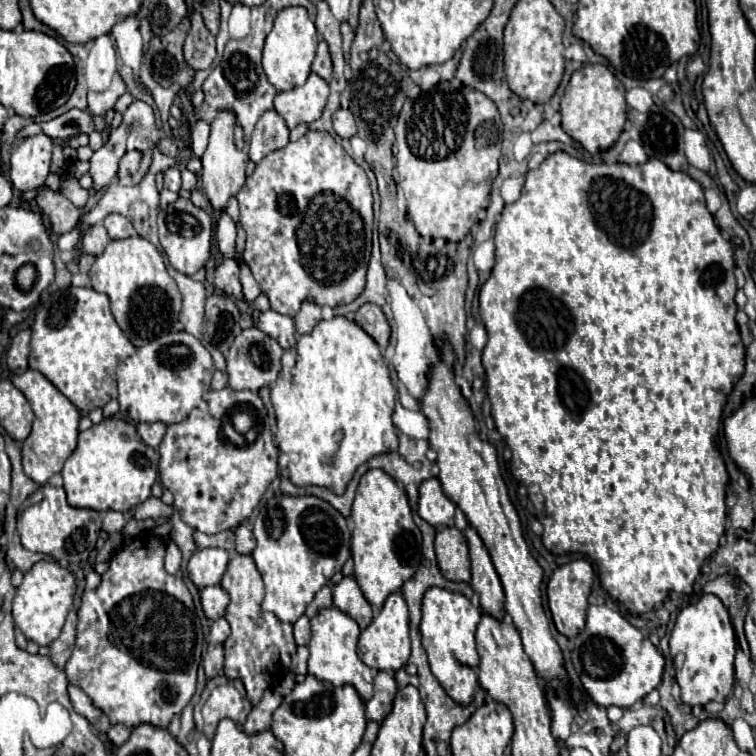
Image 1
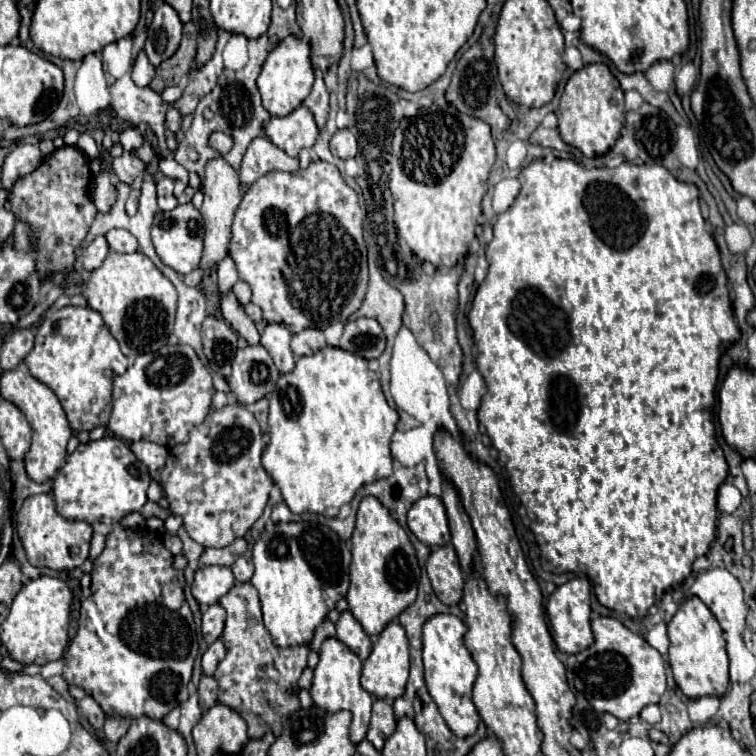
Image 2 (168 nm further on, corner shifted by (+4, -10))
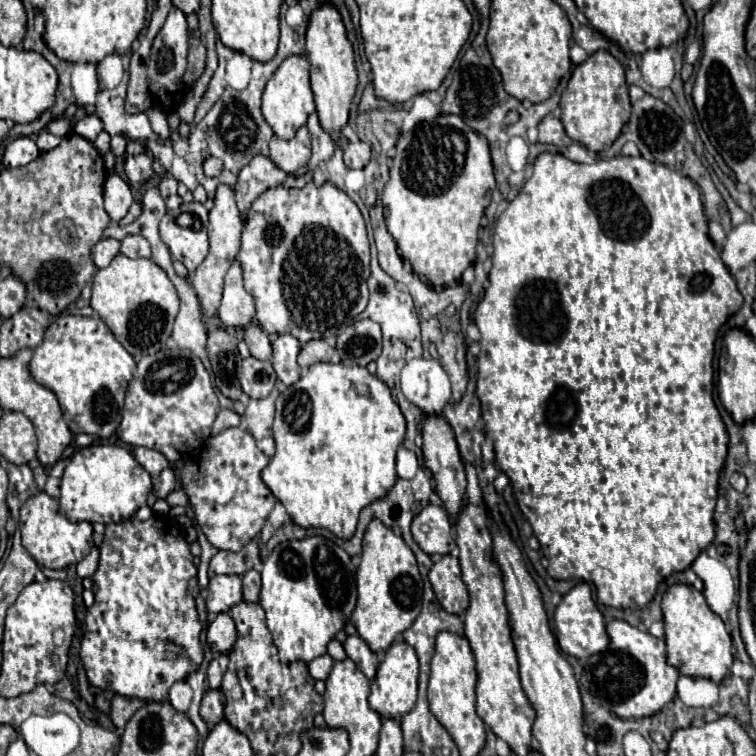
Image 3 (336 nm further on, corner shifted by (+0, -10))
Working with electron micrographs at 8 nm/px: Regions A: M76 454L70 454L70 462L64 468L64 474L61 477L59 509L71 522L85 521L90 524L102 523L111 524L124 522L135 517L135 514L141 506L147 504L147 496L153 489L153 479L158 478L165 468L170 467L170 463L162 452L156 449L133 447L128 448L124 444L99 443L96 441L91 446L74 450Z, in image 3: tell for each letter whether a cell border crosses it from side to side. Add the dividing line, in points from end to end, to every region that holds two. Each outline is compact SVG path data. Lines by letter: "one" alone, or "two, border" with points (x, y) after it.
A: two, border (131, 449), (133, 457), (148, 472), (152, 479)

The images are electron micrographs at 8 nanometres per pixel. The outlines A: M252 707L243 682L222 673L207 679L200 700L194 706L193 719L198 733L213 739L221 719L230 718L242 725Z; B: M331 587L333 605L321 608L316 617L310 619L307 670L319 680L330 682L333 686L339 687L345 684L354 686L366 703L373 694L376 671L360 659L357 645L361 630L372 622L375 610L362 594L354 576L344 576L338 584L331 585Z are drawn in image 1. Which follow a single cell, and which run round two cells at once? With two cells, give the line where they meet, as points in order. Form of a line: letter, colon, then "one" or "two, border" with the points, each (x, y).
A: one
B: two, border (333, 605), (347, 613), (361, 629)

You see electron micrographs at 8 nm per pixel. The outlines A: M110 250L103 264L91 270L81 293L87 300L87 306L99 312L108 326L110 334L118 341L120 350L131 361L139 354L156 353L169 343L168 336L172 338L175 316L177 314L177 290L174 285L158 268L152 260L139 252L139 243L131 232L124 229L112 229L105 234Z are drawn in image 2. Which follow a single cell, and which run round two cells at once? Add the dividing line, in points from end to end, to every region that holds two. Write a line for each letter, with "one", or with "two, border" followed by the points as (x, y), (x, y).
A: two, border (110, 249), (122, 253), (138, 251)

